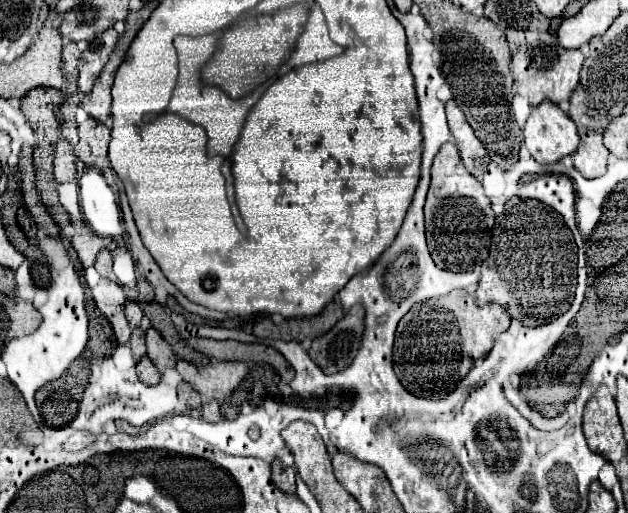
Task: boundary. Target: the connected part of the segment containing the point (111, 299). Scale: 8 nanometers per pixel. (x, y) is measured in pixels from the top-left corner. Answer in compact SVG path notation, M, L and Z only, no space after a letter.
M100 279L100 283L92 287L92 299L96 307L110 319L118 343L120 345L128 343L132 329L124 317L124 303L126 303L124 289L110 279Z

